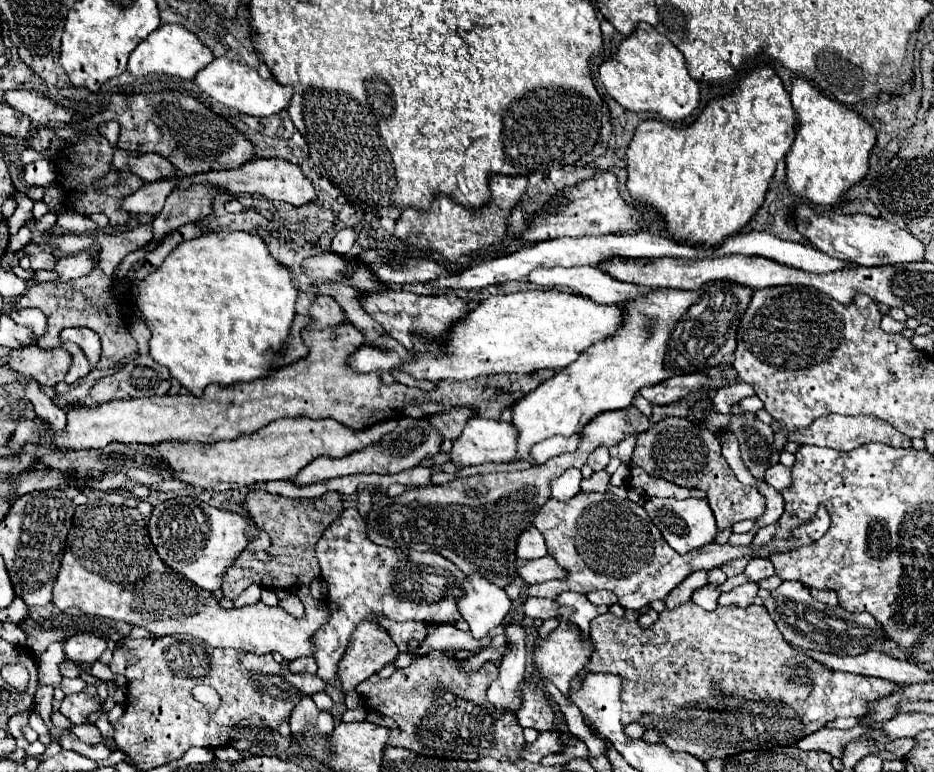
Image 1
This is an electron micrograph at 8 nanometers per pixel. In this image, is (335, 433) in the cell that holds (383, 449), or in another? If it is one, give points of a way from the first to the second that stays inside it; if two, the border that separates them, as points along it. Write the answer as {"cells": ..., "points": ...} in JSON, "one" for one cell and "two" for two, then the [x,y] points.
{"cells":"two","points":[[310,464],[318,456],[326,455],[332,458],[343,458],[356,450],[361,450],[370,444],[374,444],[384,434],[393,432],[399,421]]}

